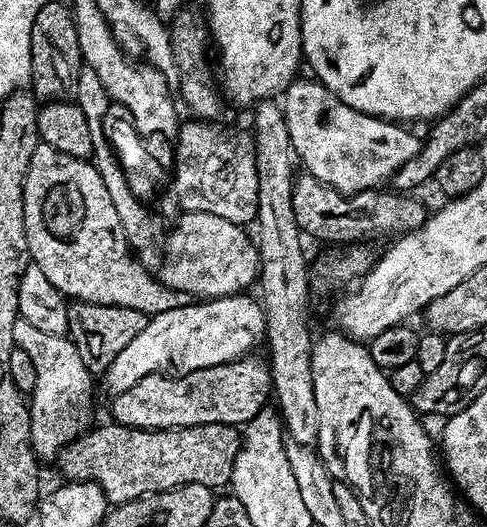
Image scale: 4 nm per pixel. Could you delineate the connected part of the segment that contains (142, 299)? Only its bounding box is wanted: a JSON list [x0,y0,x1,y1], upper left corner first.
[24,142,193,316]

